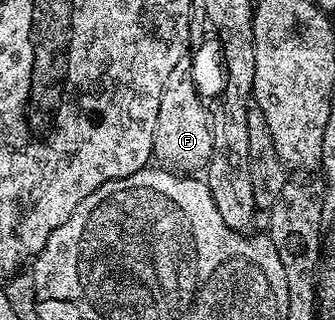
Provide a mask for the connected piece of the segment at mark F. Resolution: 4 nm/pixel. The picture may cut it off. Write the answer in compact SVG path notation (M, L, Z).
M185 58L174 66L174 70L170 70L170 78L166 78L166 86L162 86L162 102L158 102L152 147L155 163L177 174L199 173L207 169L211 160L211 136L208 109L195 89L194 78L191 77L191 59Z

